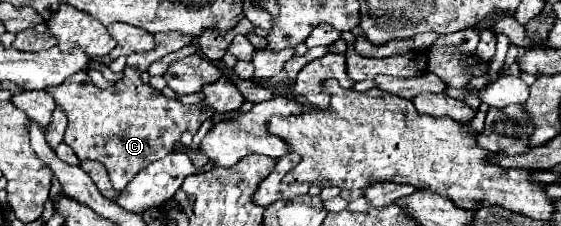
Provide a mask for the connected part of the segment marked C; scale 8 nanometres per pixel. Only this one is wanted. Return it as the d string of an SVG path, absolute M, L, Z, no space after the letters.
M160 32L156 36L156 48L130 54L126 76L106 90L100 90L85 72L69 76L60 86L46 88L46 92L56 100L56 106L62 108L68 116L68 146L80 160L90 158L102 162L116 190L124 190L134 174L138 174L154 160L170 154L182 132L188 130L194 134L200 124L214 114L212 110L202 110L200 104L186 106L178 100L164 98L162 92L140 80L140 72L148 70L152 62L160 60L168 52L180 50L190 42L192 36Z

